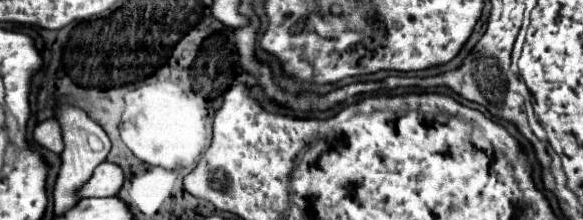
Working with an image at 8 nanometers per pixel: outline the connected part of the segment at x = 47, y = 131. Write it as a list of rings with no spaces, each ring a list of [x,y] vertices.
[[[55,117],[43,121],[37,125],[33,133],[33,141],[41,147],[47,147],[53,153],[61,153],[63,149],[63,137],[61,137],[61,125]]]

